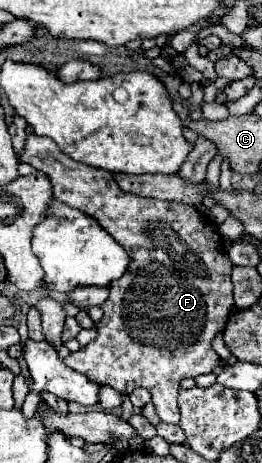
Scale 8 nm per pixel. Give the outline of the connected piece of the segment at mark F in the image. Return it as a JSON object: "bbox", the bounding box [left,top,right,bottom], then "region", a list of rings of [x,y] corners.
{"bbox":[19,134,235,424],"region":[[[37,134],[27,136],[25,156],[19,156],[19,160],[45,172],[53,184],[55,198],[71,208],[93,216],[119,244],[123,244],[131,258],[125,276],[109,284],[109,298],[101,306],[105,314],[97,324],[97,338],[89,346],[71,352],[65,358],[65,364],[101,386],[109,384],[125,396],[129,396],[137,388],[149,390],[159,418],[167,424],[177,424],[179,406],[177,396],[173,394],[177,394],[179,390],[179,380],[209,374],[215,366],[219,366],[221,358],[211,348],[211,340],[225,330],[227,316],[235,306],[231,284],[233,264],[229,264],[229,256],[221,246],[217,226],[189,204],[141,198],[121,192],[111,172],[75,162],[73,158],[57,150],[53,140],[41,138]]]}

